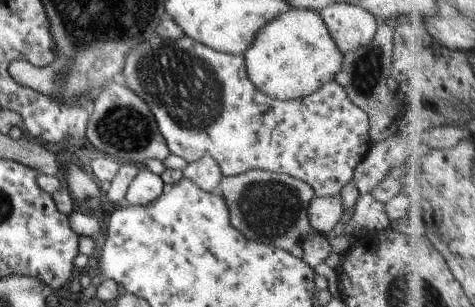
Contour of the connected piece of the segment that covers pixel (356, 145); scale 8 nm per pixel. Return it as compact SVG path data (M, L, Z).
M154 34L128 50L121 73L126 86L147 104L153 114L169 154L180 156L187 163L211 156L224 177L262 169L303 180L319 197L339 194L340 188L351 179L354 167L371 147L366 113L350 102L335 80L299 99L281 101L270 98L250 82L244 61L242 55L212 50L186 35L164 40Z

